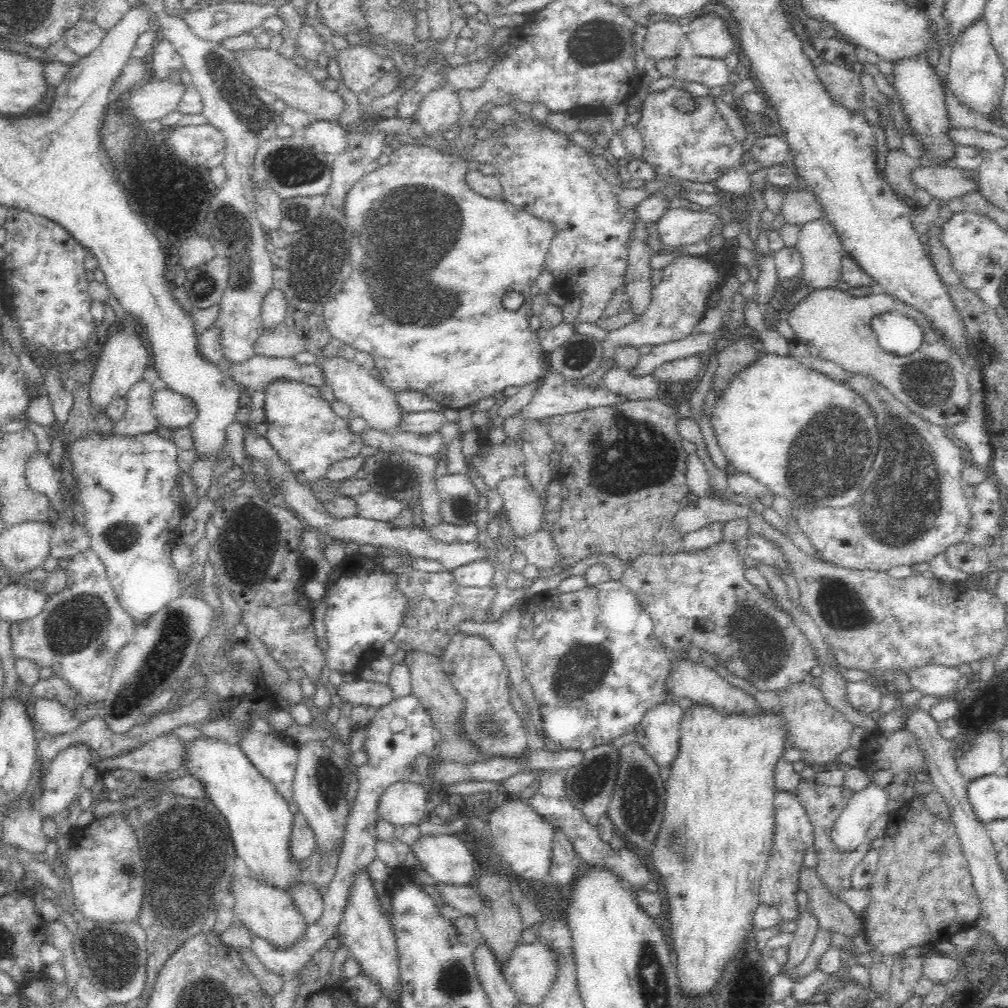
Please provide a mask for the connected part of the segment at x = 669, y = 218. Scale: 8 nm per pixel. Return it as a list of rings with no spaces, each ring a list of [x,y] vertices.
[[[685,208],[668,209],[656,224],[656,234],[668,249],[680,245],[707,241],[711,231],[721,226],[720,217],[707,212],[692,212]]]

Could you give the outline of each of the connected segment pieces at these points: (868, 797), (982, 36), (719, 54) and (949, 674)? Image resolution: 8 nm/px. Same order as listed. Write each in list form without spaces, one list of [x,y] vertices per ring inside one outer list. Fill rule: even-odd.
[[[870,783],[863,790],[855,792],[842,815],[839,816],[836,825],[832,828],[833,842],[844,852],[852,852],[854,848],[860,847],[869,832],[870,826],[875,820],[878,820],[880,815],[887,813],[888,804],[887,791],[878,784]]]
[[[984,17],[970,28],[966,28],[962,36],[954,42],[949,67],[945,80],[954,97],[958,98],[958,102],[976,114],[991,118],[1004,95],[1006,70],[991,44],[991,36]]]
[[[713,12],[700,17],[692,15],[687,40],[691,42],[696,56],[723,60],[734,52],[732,36],[724,21]]]
[[[928,663],[924,666],[908,669],[905,674],[913,688],[919,690],[922,695],[936,697],[954,691],[961,678],[957,666],[936,663]]]

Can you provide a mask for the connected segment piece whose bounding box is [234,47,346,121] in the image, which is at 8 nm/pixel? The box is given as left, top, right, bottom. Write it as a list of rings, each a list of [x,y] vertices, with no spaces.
[[[254,48],[252,52],[235,52],[242,71],[252,79],[252,82],[276,96],[287,106],[298,107],[303,110],[308,120],[337,120],[340,112],[344,110],[346,102],[336,91],[328,90],[322,86],[322,81],[316,75],[310,74],[306,70],[306,63],[283,57],[279,51],[271,49]]]

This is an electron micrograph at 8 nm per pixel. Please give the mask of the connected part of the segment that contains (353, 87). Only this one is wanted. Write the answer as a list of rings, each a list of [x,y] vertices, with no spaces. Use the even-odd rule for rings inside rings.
[[[350,45],[337,50],[342,83],[352,93],[359,94],[371,88],[375,82],[395,66],[394,57],[378,56],[378,51],[368,45]]]

